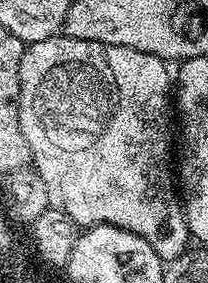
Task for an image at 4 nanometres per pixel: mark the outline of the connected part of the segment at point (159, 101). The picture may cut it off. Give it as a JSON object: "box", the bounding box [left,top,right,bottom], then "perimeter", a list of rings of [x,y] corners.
{"box":[18,36,190,264],"perimeter":[[[67,36],[47,38],[41,42],[33,42],[27,47],[20,65],[20,95],[18,96],[18,124],[22,124],[22,136],[26,136],[26,144],[30,144],[33,162],[38,176],[46,183],[46,192],[50,192],[51,209],[66,212],[77,227],[113,226],[126,232],[134,232],[158,252],[160,261],[167,264],[189,249],[190,235],[186,228],[186,216],[181,195],[174,185],[174,154],[172,158],[172,126],[168,123],[168,106],[170,110],[170,66],[163,58],[150,56],[146,52],[138,52],[125,46],[98,44],[90,40],[74,40]]]}

